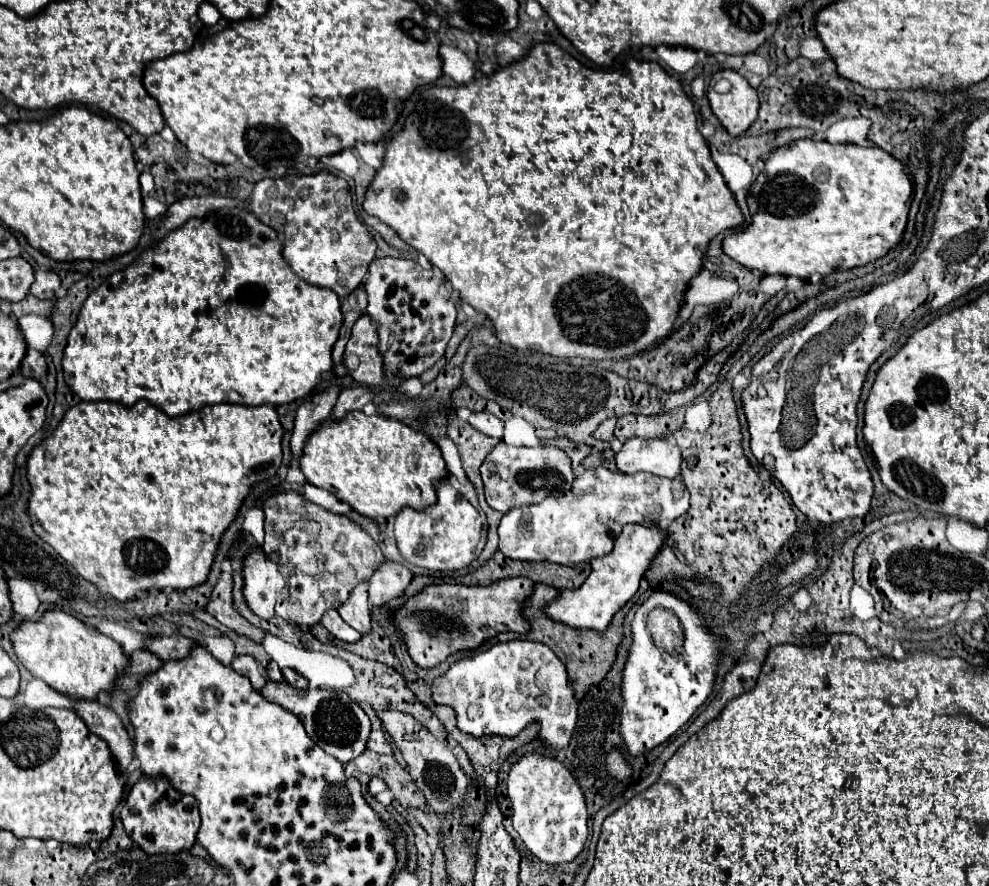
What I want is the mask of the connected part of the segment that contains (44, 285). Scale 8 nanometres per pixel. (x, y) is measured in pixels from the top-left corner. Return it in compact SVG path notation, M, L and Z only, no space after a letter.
M38 269L34 273L36 281L30 287L30 293L38 299L56 299L56 293L60 289L60 277L54 271L42 271Z

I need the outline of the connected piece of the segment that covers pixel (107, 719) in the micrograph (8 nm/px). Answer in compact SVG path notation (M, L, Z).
M74 699L74 711L84 719L84 723L94 735L100 735L100 739L108 743L120 769L126 771L126 765L130 765L134 757L134 747L120 717L110 707L98 701L84 699Z

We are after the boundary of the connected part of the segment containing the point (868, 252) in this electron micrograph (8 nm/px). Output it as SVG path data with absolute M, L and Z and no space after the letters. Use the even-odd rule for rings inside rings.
M798 139L768 155L764 171L756 177L746 195L752 221L746 229L726 235L722 251L746 269L760 271L762 275L794 275L808 279L814 273L828 275L840 269L854 269L884 257L900 243L912 191L908 169L878 147L830 145L828 141Z

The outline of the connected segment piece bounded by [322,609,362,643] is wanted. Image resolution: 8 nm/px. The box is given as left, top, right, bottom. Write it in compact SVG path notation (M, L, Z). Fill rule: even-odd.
M330 609L330 611L324 613L322 625L324 625L336 639L342 639L342 641L346 641L346 643L354 643L354 641L358 641L358 639L362 637L356 629L352 629L352 627L338 615L336 609Z

